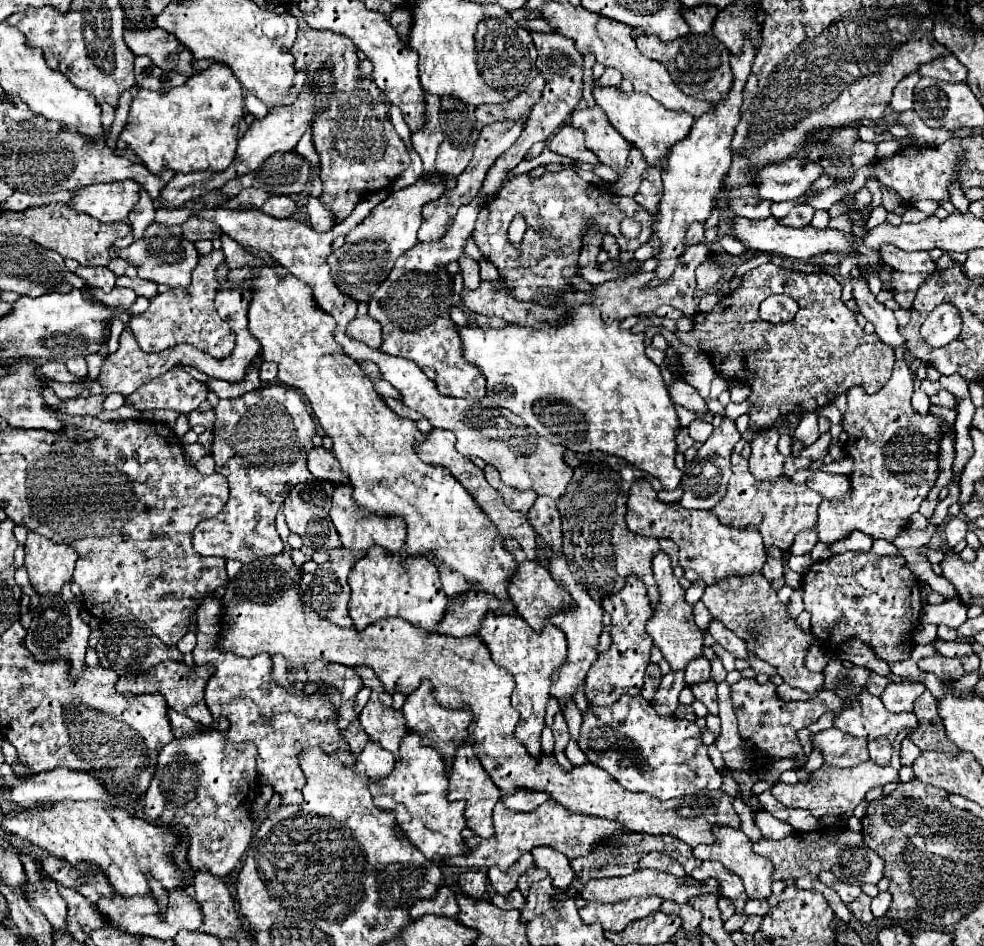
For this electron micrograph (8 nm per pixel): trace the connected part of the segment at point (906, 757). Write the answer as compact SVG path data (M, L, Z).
M902 740L902 748L900 748L900 760L902 764L914 764L914 760L920 756L922 752L912 744L912 740Z

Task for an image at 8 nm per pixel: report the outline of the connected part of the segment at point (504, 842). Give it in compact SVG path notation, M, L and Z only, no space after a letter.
M554 800L544 802L542 806L538 806L532 812L514 812L510 808L506 808L502 802L498 802L494 806L494 830L496 836L494 838L482 838L474 832L468 832L468 828L464 830L464 842L470 848L470 854L466 854L464 858L452 858L450 864L452 866L498 866L500 870L508 870L514 862L518 862L518 858L524 852L530 852L536 846L550 846L558 852L562 852L566 858L578 858L578 856L586 856L590 850L594 850L594 846L598 846L598 842L604 842L606 838L610 838L610 830L624 830L624 826L620 826L618 822L608 822L604 818L594 818L594 816L584 816L584 814L574 814L570 810L566 810L564 806L560 806Z

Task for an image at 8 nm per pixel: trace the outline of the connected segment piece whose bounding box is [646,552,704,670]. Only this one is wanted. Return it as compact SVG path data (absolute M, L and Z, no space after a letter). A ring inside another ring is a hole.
M660 552L658 556L654 556L652 568L654 568L654 580L656 580L658 590L660 590L660 602L658 602L658 608L654 610L650 622L646 624L646 630L648 630L650 638L654 640L654 646L660 648L664 660L668 660L670 668L672 670L684 670L690 660L702 656L704 634L694 622L692 606L684 600L684 588L678 584L678 580L672 574L670 558L664 552Z

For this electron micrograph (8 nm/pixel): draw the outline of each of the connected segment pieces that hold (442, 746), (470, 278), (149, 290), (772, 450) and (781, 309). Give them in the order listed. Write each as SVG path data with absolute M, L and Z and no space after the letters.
M424 680L412 694L406 696L406 702L402 706L402 714L406 720L406 730L418 732L426 744L430 744L438 750L438 754L442 756L446 766L452 766L452 760L454 760L458 746L462 746L468 736L466 728L472 722L472 712L470 710L446 710L446 708L438 706L434 702L434 698L430 696L430 682Z
M462 254L460 260L458 260L458 264L460 264L460 268L462 268L464 286L476 290L476 288L478 288L478 282L482 282L482 280L480 280L480 268L478 268L478 262L474 262L472 258L468 258L466 254Z
M118 276L116 280L116 288L132 288L138 296L146 296L152 298L158 294L158 284L142 280L142 278L128 278L128 276Z
M774 428L762 430L752 440L752 456L750 456L750 472L754 478L778 478L782 476L784 456L776 448L778 432Z
M770 296L760 304L760 316L768 322L790 322L798 312L798 304L790 296Z

